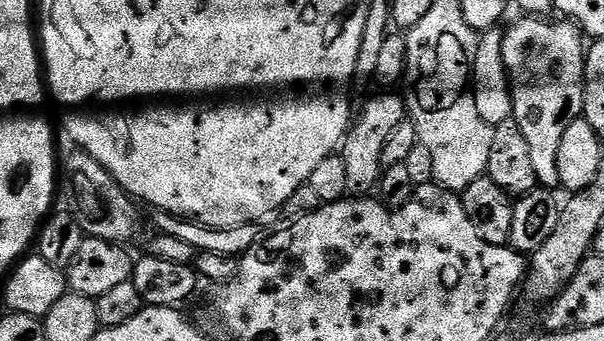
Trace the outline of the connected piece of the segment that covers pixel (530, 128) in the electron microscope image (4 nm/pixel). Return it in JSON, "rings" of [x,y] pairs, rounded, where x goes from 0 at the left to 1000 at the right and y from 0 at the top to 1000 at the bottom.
{"rings":[[[864,47],[859,65],[831,103],[831,161],[838,226],[844,232],[844,279],[851,320],[849,358],[861,375],[868,413],[874,422],[874,449],[881,493],[887,504],[892,548],[917,551],[924,545],[924,496],[921,457],[927,446],[927,408],[940,364],[965,343],[964,308],[970,279],[970,152],[967,103],[949,65],[922,59],[904,65],[897,47]]]}

